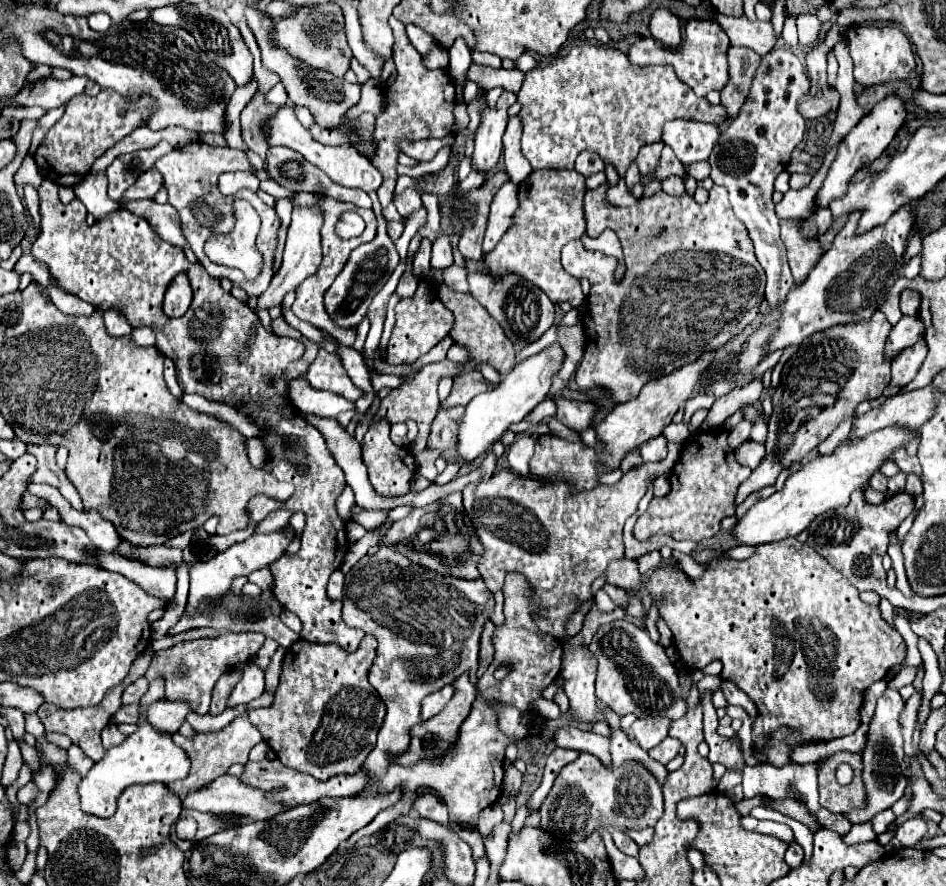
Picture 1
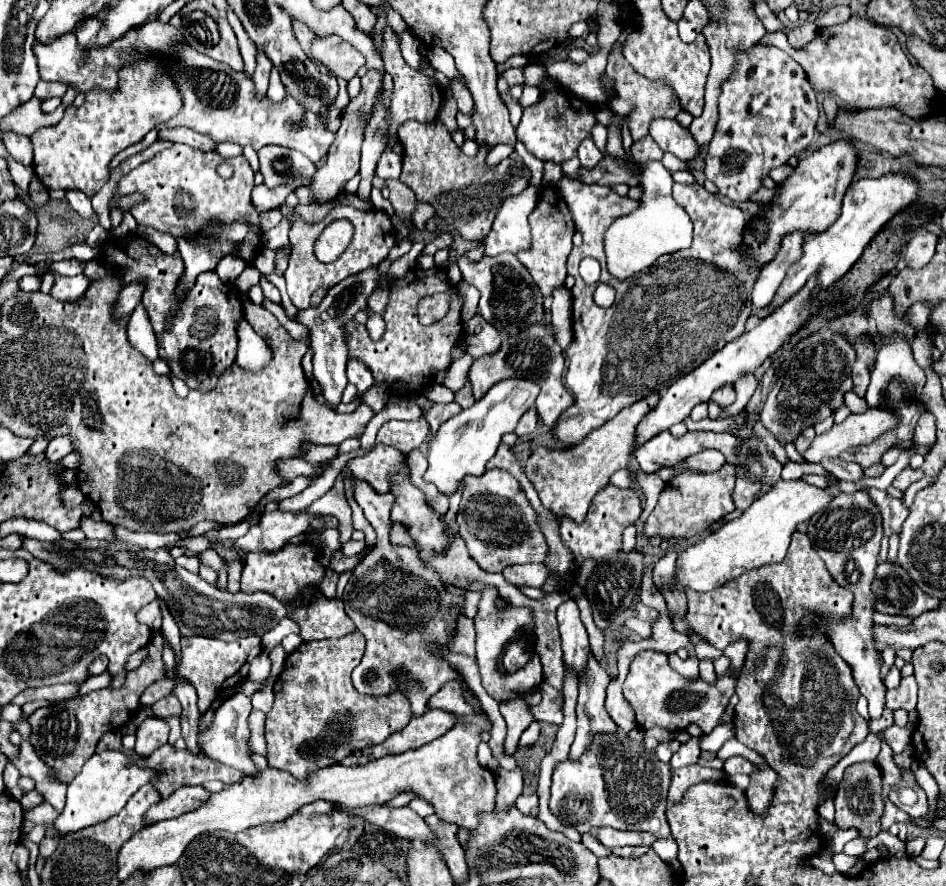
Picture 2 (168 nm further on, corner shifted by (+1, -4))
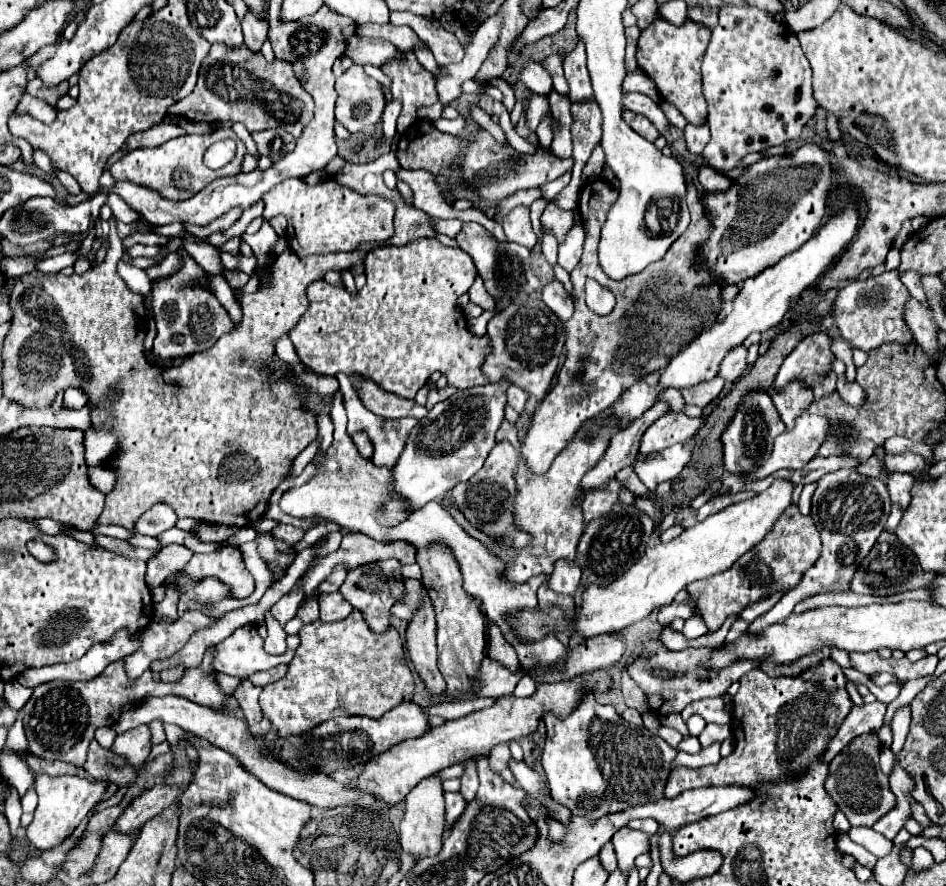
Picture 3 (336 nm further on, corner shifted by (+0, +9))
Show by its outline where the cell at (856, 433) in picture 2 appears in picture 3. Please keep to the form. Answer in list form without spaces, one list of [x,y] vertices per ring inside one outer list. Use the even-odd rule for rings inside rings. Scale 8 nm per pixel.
[[[805,412],[799,414],[793,430],[783,432],[775,438],[773,452],[763,462],[763,466],[741,474],[741,478],[759,480],[781,468],[803,468],[817,454],[821,442],[825,442],[825,430],[825,418],[817,418]]]

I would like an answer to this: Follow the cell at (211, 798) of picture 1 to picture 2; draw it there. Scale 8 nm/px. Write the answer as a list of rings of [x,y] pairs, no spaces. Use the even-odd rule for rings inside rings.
[[[182,787],[174,791],[168,799],[162,799],[146,815],[148,825],[162,819],[176,819],[188,811],[196,811],[210,799],[210,793],[204,787]]]

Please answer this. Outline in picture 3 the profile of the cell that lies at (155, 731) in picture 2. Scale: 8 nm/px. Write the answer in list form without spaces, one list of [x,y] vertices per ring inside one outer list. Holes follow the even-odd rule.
[[[143,724],[125,734],[119,734],[111,746],[111,752],[117,756],[123,756],[129,766],[141,766],[151,752],[149,728]]]

